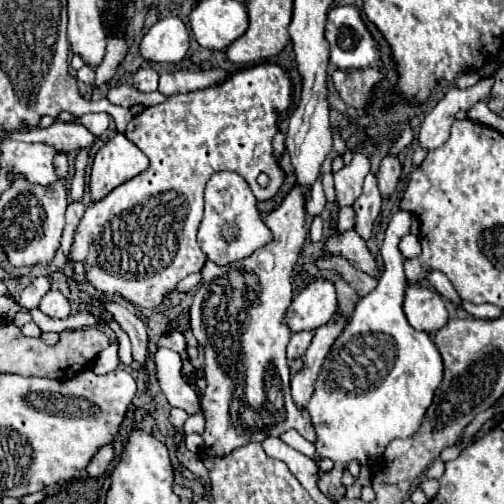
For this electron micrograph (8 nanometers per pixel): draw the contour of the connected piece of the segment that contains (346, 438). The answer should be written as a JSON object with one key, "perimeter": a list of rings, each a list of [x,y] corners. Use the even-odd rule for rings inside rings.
{"perimeter":[[[400,209],[392,215],[380,247],[384,265],[378,285],[358,301],[352,321],[332,345],[318,375],[316,391],[306,405],[306,413],[312,417],[318,433],[318,455],[334,461],[330,473],[320,471],[318,483],[320,491],[332,501],[344,497],[340,477],[352,459],[360,463],[380,459],[392,439],[406,439],[418,431],[442,381],[442,357],[434,341],[428,333],[416,331],[402,311],[406,277],[402,269],[404,255],[398,243],[410,233],[411,224],[410,211]]]}

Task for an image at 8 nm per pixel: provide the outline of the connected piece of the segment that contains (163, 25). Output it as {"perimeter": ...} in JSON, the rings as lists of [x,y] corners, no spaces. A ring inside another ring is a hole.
{"perimeter":[[[174,17],[158,19],[142,37],[138,53],[148,63],[178,63],[188,51],[188,29]]]}

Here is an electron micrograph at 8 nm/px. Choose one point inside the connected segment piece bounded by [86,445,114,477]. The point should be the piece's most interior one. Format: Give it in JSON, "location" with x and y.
{"location":[99,464]}

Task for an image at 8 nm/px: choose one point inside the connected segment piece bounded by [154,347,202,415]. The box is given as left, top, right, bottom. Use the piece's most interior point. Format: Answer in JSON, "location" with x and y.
{"location":[178,391]}

